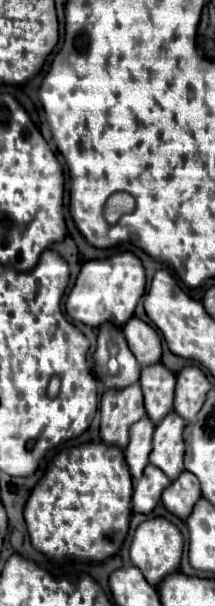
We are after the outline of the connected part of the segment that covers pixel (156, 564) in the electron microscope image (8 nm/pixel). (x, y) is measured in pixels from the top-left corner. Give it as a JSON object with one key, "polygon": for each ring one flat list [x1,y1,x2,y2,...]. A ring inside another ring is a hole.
{"polygon":[[151,518,137,526,133,542,131,542,131,562,143,572,145,580,151,586,157,586,167,574,179,570,183,554,183,536,175,524,165,518]]}

